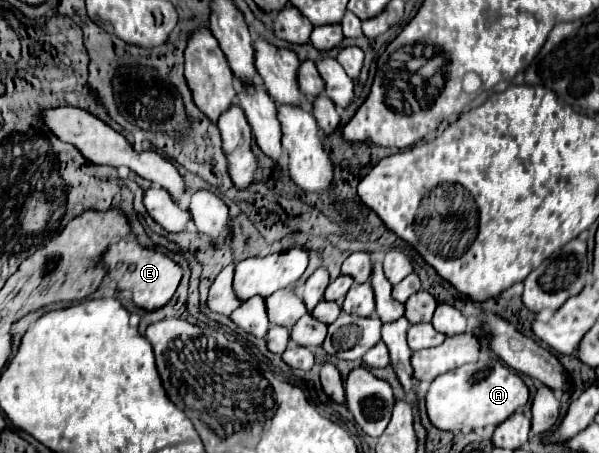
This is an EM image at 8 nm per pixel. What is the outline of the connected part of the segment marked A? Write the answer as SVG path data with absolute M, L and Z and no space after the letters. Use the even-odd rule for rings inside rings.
M502 361L474 363L448 371L432 381L426 395L426 409L430 421L444 431L478 429L486 425L498 425L514 411L522 409L530 399L526 383Z

